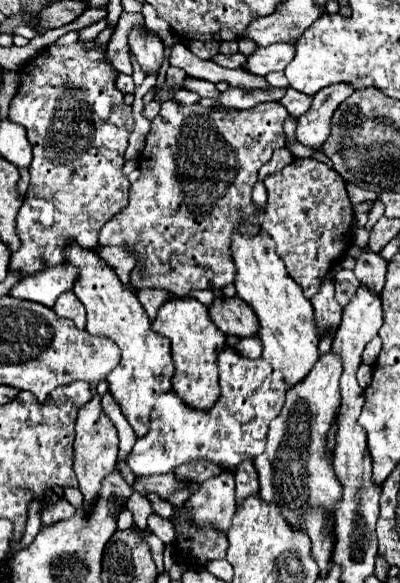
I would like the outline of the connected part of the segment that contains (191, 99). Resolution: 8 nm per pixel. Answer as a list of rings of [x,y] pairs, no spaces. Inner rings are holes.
[[[181,89],[174,93],[176,102],[182,105],[192,105],[200,100],[200,96],[192,91]]]

